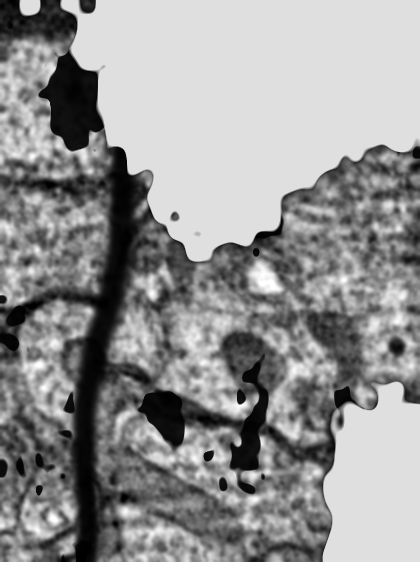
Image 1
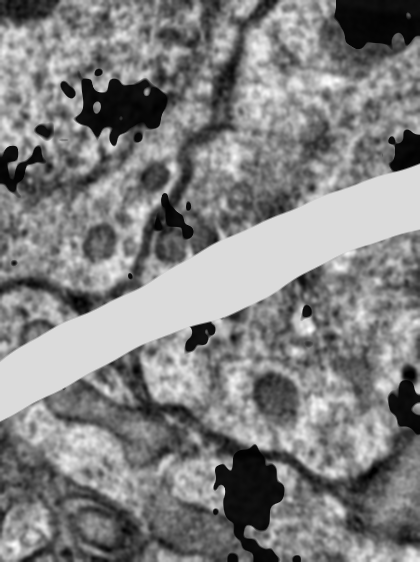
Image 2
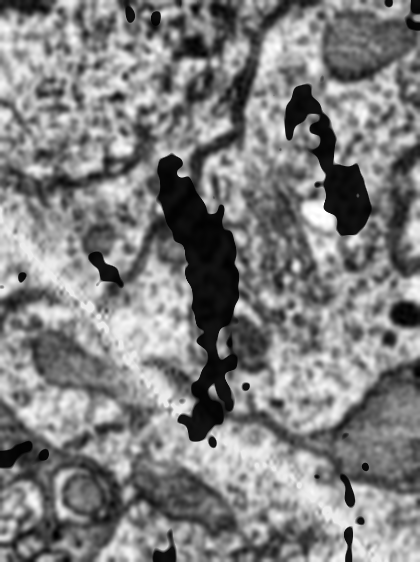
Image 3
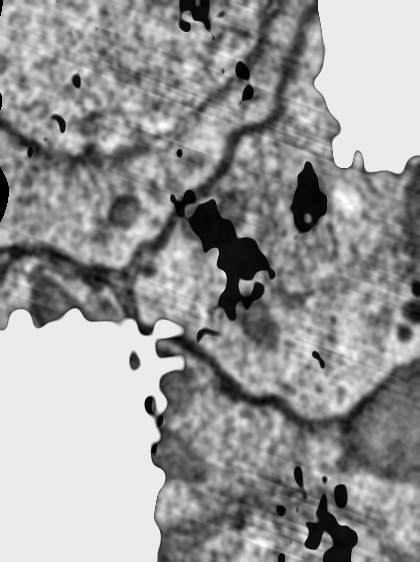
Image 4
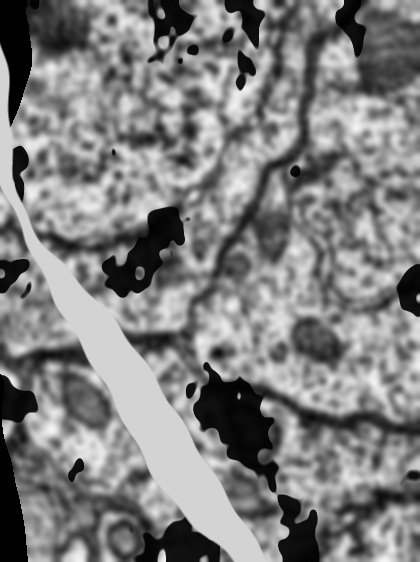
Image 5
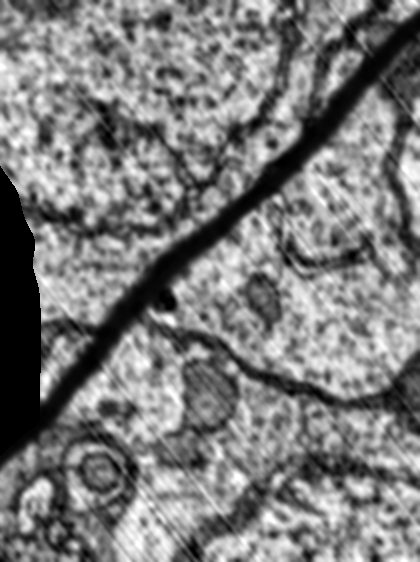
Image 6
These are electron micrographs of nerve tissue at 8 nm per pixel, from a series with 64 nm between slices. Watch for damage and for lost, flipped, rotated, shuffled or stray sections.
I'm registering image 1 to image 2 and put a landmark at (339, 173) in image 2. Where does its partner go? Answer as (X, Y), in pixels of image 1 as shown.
(340, 185)

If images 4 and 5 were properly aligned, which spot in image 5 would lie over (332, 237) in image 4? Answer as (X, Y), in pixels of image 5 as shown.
(384, 246)

